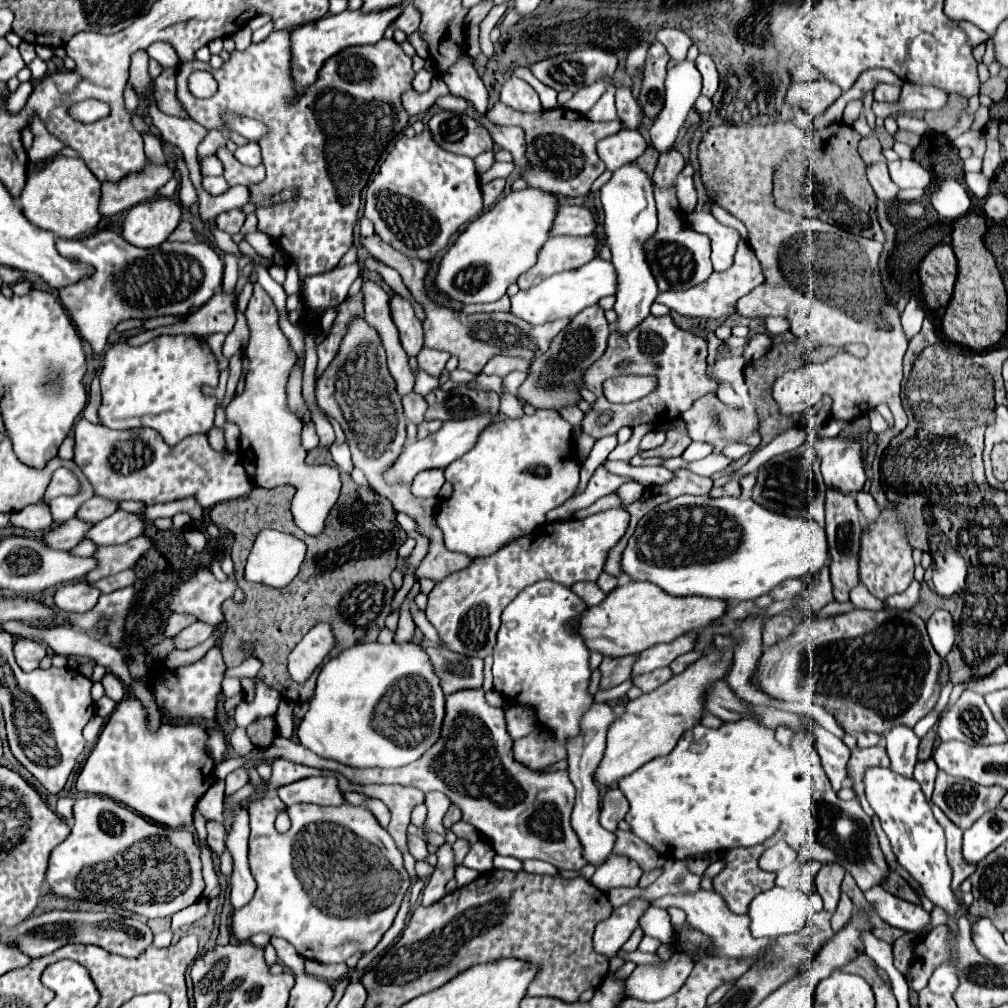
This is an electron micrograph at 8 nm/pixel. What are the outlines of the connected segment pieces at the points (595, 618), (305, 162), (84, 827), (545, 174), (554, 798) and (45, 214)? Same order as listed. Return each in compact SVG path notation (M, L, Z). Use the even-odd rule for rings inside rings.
M630 582L612 590L598 606L588 608L580 620L580 632L586 638L586 646L604 656L628 656L644 652L646 648L672 642L688 632L698 632L704 626L720 620L728 612L726 600L710 600L702 596L670 596L656 584Z
M290 30L272 32L264 42L250 44L244 52L234 50L230 54L230 60L224 62L220 70L214 70L210 64L194 60L194 62L182 62L178 68L178 100L204 128L222 128L222 108L230 108L232 112L238 112L242 116L256 118L268 126L268 132L258 140L258 146L262 148L262 162L266 166L266 178L260 184L252 184L250 190L250 202L256 204L256 218L258 218L258 230L268 234L276 246L282 246L290 258L298 260L298 272L302 276L312 276L320 272L328 272L336 268L340 258L350 250L354 240L354 228L358 220L358 208L360 208L360 192L368 184L368 178L380 160L386 146L404 132L408 126L408 112L402 106L402 94L412 88L414 70L412 60L404 54L402 46L396 40L380 40L378 44L368 46L350 46L330 60L320 70L322 78L322 100L320 100L320 84L310 84L310 88L302 92L294 92L294 80L290 78L290 64L292 64L292 40ZM196 70L208 70L216 82L218 92L216 96L208 100L200 100L192 96L188 90L188 76ZM286 188L296 188L298 194L292 200L262 206L262 202L270 196L280 194Z
M88 796L78 798L74 806L76 824L70 836L54 848L50 856L50 866L46 874L46 888L56 898L66 900L88 900L94 904L108 904L112 908L124 908L146 918L172 916L186 906L198 902L204 892L202 880L202 862L200 850L194 842L194 836L182 828L166 828L156 822L146 820L138 812L124 808L118 800ZM174 854L184 856L184 862L178 862Z
M498 102L488 114L492 122L502 126L520 126L526 132L526 160L528 168L522 170L520 178L528 182L528 186L542 188L562 196L586 196L590 192L592 182L606 170L604 162L596 154L596 144L622 130L620 122L592 122L586 116L568 110L568 108L554 108L542 110L536 114L518 112L502 102Z
M468 688L468 690L458 690L446 696L446 716L442 722L440 738L438 742L422 754L416 762L394 768L394 770L384 770L384 768L350 768L346 764L338 764L336 760L326 760L320 756L314 756L310 750L302 748L302 744L294 744L288 738L278 736L274 744L266 750L252 750L246 758L228 758L222 764L216 766L216 776L226 778L232 770L244 766L248 760L272 760L272 758L288 758L298 764L306 766L316 766L316 768L328 768L334 772L344 774L352 784L400 784L400 786L414 786L422 792L430 790L440 790L444 792L456 806L462 810L462 820L472 824L486 840L490 840L490 846L496 850L500 856L514 856L518 860L544 860L554 864L558 870L580 870L588 862L582 856L582 844L578 840L578 834L574 832L570 824L570 814L574 808L574 798L576 798L576 788L568 776L568 770L560 772L536 772L528 770L520 762L514 760L512 756L512 738L506 732L506 722L504 722L504 710L502 708L492 708L484 700L484 688Z
M56 156L42 162L30 162L28 180L18 204L34 226L54 232L58 238L78 238L90 234L100 222L98 198L100 182L92 176L90 168L80 158Z

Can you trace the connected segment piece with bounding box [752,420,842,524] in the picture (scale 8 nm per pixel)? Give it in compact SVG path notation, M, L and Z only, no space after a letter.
M830 420L826 426L818 428L816 436L810 438L806 444L800 448L774 456L770 458L760 470L758 470L758 480L752 490L752 498L756 504L762 504L764 508L772 512L782 512L788 516L806 516L810 520L818 520L818 524L824 524L824 494L826 494L826 484L822 480L820 468L818 468L818 458L814 456L814 440L818 438L828 438L828 436L838 436L842 428Z

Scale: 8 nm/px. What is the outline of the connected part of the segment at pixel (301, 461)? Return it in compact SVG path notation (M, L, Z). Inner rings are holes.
M254 284L254 294L244 312L250 328L250 340L244 350L244 370L238 382L238 390L234 400L225 409L226 420L236 422L240 426L240 450L242 466L246 476L254 486L260 488L276 488L284 484L296 486L302 476L306 476L306 466L318 466L318 470L337 470L328 465L306 464L306 450L300 442L302 420L288 406L288 378L292 368L298 362L294 348L278 326L278 312L270 296L262 290L260 284Z

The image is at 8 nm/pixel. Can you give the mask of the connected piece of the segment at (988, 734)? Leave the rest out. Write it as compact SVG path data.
M966 690L960 700L942 714L938 722L940 740L960 740L966 744L1002 744L1006 734L994 720L984 698Z

